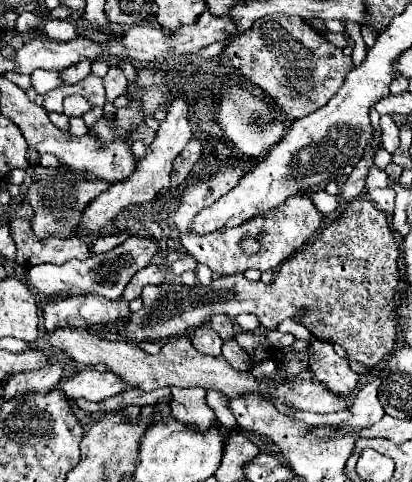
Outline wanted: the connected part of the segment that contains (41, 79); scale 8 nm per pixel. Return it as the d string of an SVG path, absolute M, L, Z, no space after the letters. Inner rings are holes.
M34 70L32 72L32 88L34 90L54 90L62 86L60 74L58 72L48 72L48 70Z

